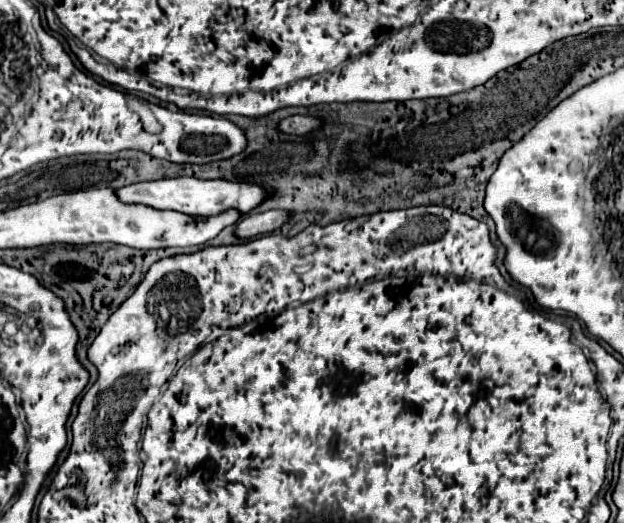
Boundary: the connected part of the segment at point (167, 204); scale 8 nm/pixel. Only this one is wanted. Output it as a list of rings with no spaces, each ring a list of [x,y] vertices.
[[[174,178],[174,180],[154,180],[122,186],[114,190],[120,202],[124,204],[144,204],[156,210],[176,210],[190,216],[216,216],[230,208],[248,214],[266,198],[266,190],[258,186],[248,186],[240,182],[222,182],[222,180],[200,180],[200,178]]]

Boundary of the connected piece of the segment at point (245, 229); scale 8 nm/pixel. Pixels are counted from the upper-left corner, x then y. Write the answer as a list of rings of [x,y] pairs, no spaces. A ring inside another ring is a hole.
[[[270,210],[262,214],[252,214],[240,220],[234,228],[234,236],[242,240],[250,240],[262,234],[270,234],[272,230],[280,228],[288,220],[288,214],[282,214],[282,210]]]

